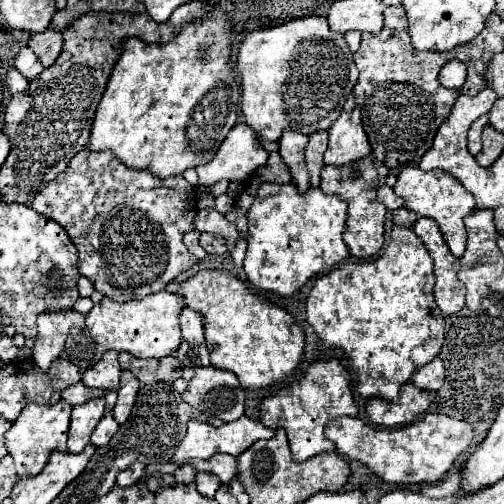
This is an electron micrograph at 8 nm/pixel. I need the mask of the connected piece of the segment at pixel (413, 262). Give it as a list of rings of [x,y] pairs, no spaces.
[[[394,225],[392,233],[390,233],[390,241],[386,245],[386,250],[374,259],[374,261],[368,261],[368,263],[346,263],[346,265],[340,265],[336,269],[332,269],[330,273],[322,275],[308,299],[306,299],[306,317],[308,317],[308,323],[314,327],[316,335],[332,349],[340,351],[348,363],[350,363],[350,369],[352,373],[356,375],[356,391],[364,397],[380,397],[380,399],[386,399],[386,401],[394,401],[398,399],[398,391],[404,383],[408,383],[412,379],[412,375],[424,367],[426,363],[430,363],[442,349],[442,343],[444,343],[444,315],[442,311],[436,307],[436,301],[434,301],[434,273],[432,273],[432,257],[428,253],[428,249],[424,247],[424,243],[416,237],[416,233],[410,229],[410,227],[400,227],[400,225]]]

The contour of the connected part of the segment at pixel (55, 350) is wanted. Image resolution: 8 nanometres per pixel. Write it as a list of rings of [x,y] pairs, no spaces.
[[[74,309],[44,313],[36,321],[36,325],[38,325],[38,335],[32,347],[32,359],[42,371],[48,371],[50,363],[56,357],[60,357],[60,353],[64,351],[64,343],[70,329],[84,327],[84,315]]]

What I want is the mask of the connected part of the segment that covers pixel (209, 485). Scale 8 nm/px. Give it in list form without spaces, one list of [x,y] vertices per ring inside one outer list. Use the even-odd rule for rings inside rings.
[[[196,473],[196,489],[200,491],[200,495],[204,495],[204,497],[214,497],[214,493],[216,493],[216,489],[220,487],[220,481],[218,481],[218,477],[214,477],[212,473]]]

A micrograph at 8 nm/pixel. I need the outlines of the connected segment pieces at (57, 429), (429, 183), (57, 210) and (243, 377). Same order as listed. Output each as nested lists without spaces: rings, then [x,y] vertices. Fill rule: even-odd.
[[[62,399],[54,405],[36,405],[28,403],[18,419],[12,423],[10,431],[6,433],[6,447],[16,463],[16,473],[20,477],[32,477],[38,475],[44,465],[48,463],[48,457],[52,451],[66,451],[66,437],[68,437],[68,425],[70,425],[70,411],[72,405],[64,403]]]
[[[404,167],[400,171],[400,175],[398,175],[398,179],[396,179],[394,193],[398,197],[402,197],[404,199],[404,207],[414,211],[416,215],[432,217],[438,223],[438,227],[440,227],[440,231],[442,231],[452,255],[462,257],[462,253],[466,249],[466,227],[464,227],[462,219],[472,209],[476,209],[476,205],[474,205],[472,193],[468,193],[464,189],[464,185],[458,183],[456,177],[452,177],[450,173],[440,171],[440,169],[422,171],[420,167]]]
[[[80,151],[68,167],[48,183],[32,201],[32,209],[60,223],[72,243],[78,249],[80,275],[94,283],[94,289],[102,291],[114,301],[142,299],[150,293],[162,291],[178,273],[190,269],[198,259],[182,243],[182,235],[194,229],[196,217],[196,189],[182,175],[172,179],[158,179],[148,171],[136,171],[122,165],[110,151]]]
[[[214,269],[198,271],[194,277],[190,277],[182,283],[178,293],[184,295],[184,303],[190,309],[194,309],[202,315],[204,337],[206,337],[206,345],[210,351],[210,363],[218,369],[226,369],[226,371],[236,373],[238,381],[244,389],[268,389],[276,383],[286,381],[296,371],[296,367],[304,355],[304,343],[306,343],[304,331],[294,321],[286,321],[286,319],[292,319],[290,313],[286,313],[284,309],[266,301],[264,297],[252,293],[232,273],[214,271]]]

